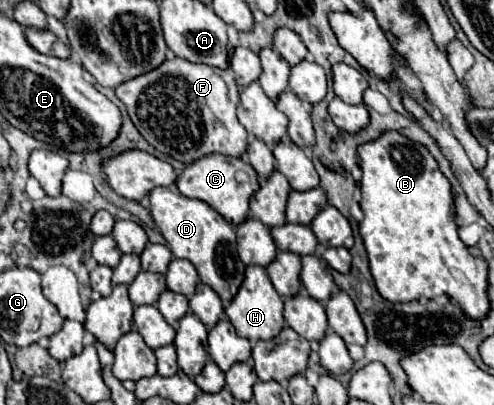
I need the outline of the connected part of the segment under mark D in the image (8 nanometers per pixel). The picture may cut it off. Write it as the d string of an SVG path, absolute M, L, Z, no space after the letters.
M154 187L148 193L148 201L150 215L160 227L160 233L164 235L172 255L178 259L188 259L196 267L200 279L210 285L224 303L230 301L236 295L246 269L236 251L236 231L232 229L232 225L224 217L220 217L220 213L216 213L208 203L188 199L172 187Z

